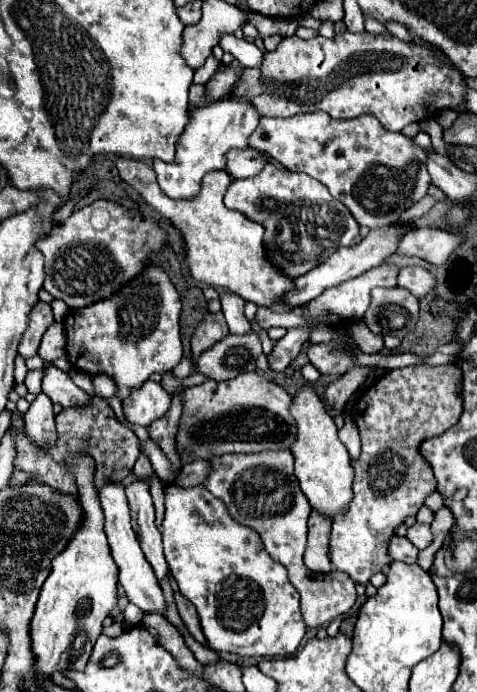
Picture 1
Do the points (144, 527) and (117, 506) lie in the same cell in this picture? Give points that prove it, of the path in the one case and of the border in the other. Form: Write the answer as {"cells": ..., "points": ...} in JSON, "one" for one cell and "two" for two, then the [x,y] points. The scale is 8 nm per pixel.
{"cells":"two","points":[[125,488],[133,531],[137,535],[146,560],[153,567],[157,579],[160,580]]}

